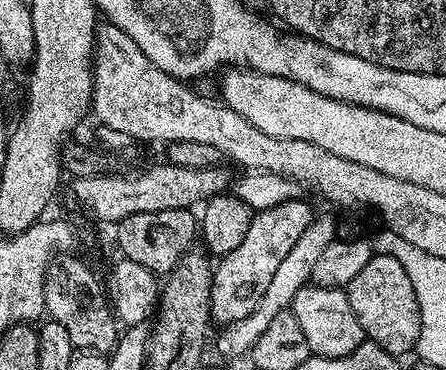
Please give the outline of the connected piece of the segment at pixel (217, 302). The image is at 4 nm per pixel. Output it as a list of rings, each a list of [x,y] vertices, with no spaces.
[[[299,197],[289,199],[280,205],[272,205],[272,209],[264,209],[255,214],[252,225],[248,225],[248,234],[244,241],[232,249],[232,253],[221,256],[214,267],[214,280],[210,286],[210,318],[215,324],[229,325],[248,317],[252,309],[264,297],[268,290],[280,261],[300,241],[300,235],[314,219],[315,208],[312,209]]]

